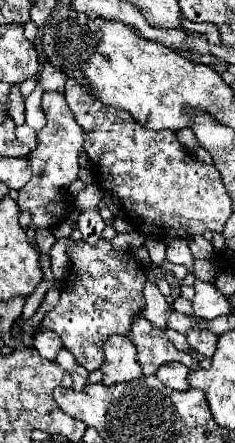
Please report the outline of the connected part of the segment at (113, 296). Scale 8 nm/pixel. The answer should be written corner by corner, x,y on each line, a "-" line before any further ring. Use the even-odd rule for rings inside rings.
99,240
97,246
89,246
87,242
73,244
69,248
69,258
73,268
61,300
43,316
41,324
33,330
33,336
41,330
53,330
77,362
93,372
103,364
103,344
109,336
127,336
135,316
145,310
143,284
147,276
131,252
115,252
107,240

